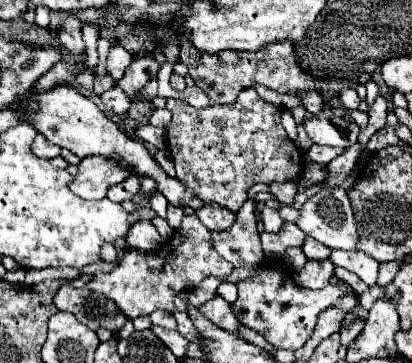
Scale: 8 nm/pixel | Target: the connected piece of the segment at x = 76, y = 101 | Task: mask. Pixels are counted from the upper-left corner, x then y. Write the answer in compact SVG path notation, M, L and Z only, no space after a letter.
M54 87L46 93L36 95L36 99L30 99L30 95L20 97L18 101L20 105L28 107L28 121L36 127L38 133L42 133L50 143L64 147L68 151L72 151L78 157L106 157L116 161L118 165L128 167L130 175L136 175L138 179L142 177L152 177L156 181L156 189L168 199L170 205L174 207L192 207L192 209L200 209L204 203L202 199L196 199L194 191L190 187L184 187L184 183L180 183L180 179L170 177L160 163L152 157L152 153L146 149L144 143L140 143L140 139L130 137L124 129L118 127L118 123L114 123L108 115L104 115L92 99L80 95L74 87Z

